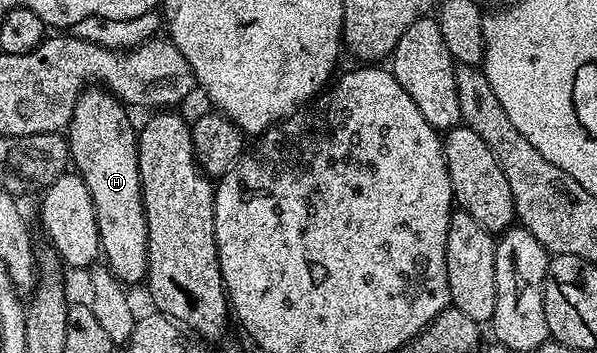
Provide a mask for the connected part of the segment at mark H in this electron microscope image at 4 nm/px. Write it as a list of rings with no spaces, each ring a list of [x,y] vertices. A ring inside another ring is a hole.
[[[105,87],[83,89],[74,104],[68,126],[70,159],[92,195],[96,211],[100,253],[111,273],[127,286],[146,281],[148,223],[142,205],[142,184],[138,166],[138,135],[130,122],[127,106]]]

